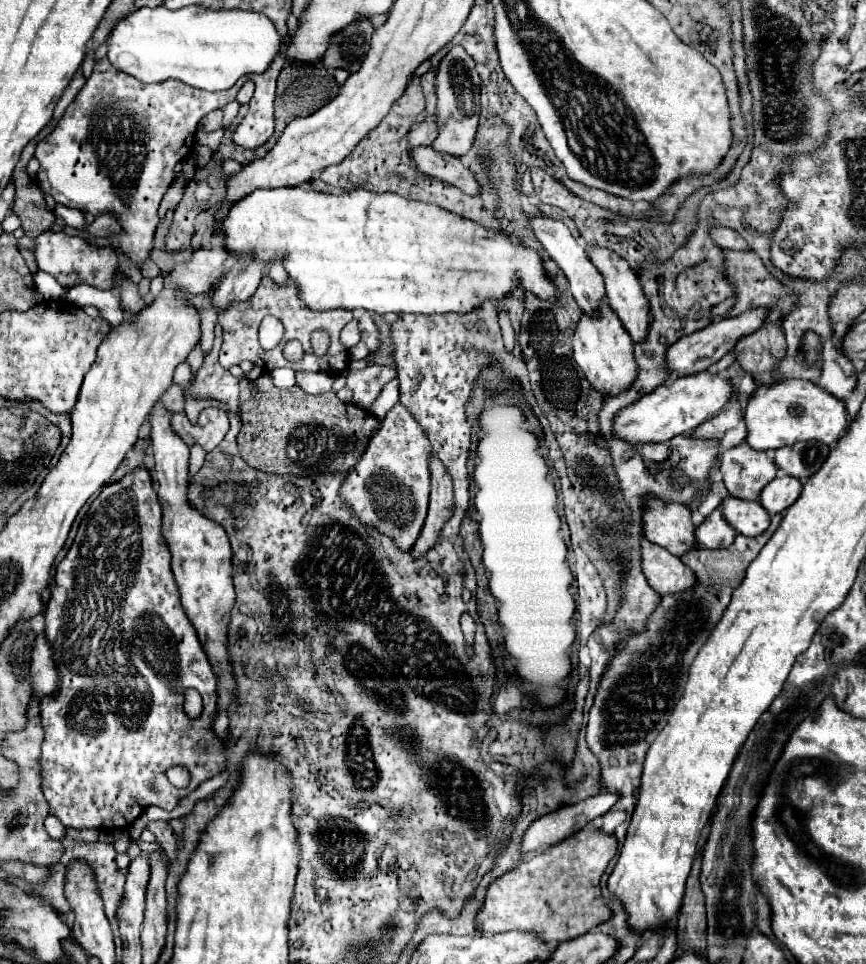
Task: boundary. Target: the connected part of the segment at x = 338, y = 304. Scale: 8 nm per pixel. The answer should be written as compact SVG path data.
M273 188L273 190L255 190L251 196L247 196L245 200L239 200L231 210L229 216L221 222L223 230L225 230L225 244L231 252L237 252L241 258L247 256L259 256L265 262L277 260L281 254L285 254L283 266L289 274L289 278L297 284L299 294L303 298L303 302L315 310L335 310L335 308L345 308L345 310L369 310L375 314L441 314L441 312L459 312L459 314L467 314L475 308L481 308L487 300L491 302L499 302L505 296L509 296L515 290L523 290L523 292L531 292L533 296L555 304L559 300L559 290L553 284L551 276L545 272L543 260L537 252L533 252L531 248L513 242L509 236L505 236L503 232L495 230L495 228L485 228L473 220L467 220L459 214L453 212L445 212L443 208L435 206L435 204L421 204L421 202L413 202L413 200L405 200L397 194L373 194L367 192L363 188L351 190L351 192L343 192L343 194L323 194L323 192L315 192L311 188Z

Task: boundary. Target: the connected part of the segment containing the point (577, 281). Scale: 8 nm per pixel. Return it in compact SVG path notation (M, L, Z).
M527 214L527 216L529 216L529 228L537 236L537 240L543 244L543 248L549 254L549 258L559 264L559 268L563 270L565 278L569 280L569 290L571 290L573 298L577 300L579 308L585 314L589 314L589 316L597 316L601 304L605 302L605 286L603 286L603 276L591 264L583 242L579 244L579 240L571 236L569 228L563 222L559 222L559 220L551 220L549 216L535 216L535 214Z

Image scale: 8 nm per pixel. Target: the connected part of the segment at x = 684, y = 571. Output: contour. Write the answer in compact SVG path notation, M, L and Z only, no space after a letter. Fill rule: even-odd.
M641 540L641 554L643 554L643 572L649 584L661 596L687 592L697 584L695 572L665 548L655 546L649 540Z

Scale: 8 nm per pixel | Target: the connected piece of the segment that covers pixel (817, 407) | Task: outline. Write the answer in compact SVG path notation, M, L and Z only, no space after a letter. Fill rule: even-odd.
M781 380L773 388L757 388L745 410L747 444L755 450L777 450L801 440L837 442L847 430L845 402L809 380Z

